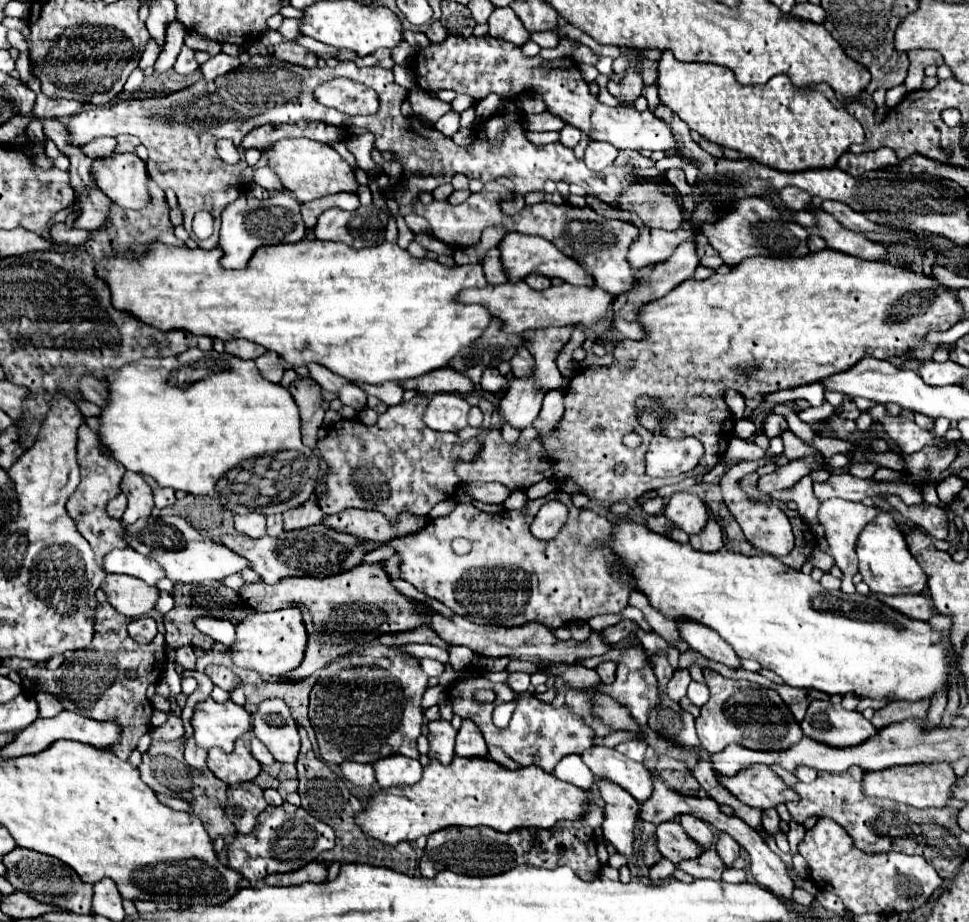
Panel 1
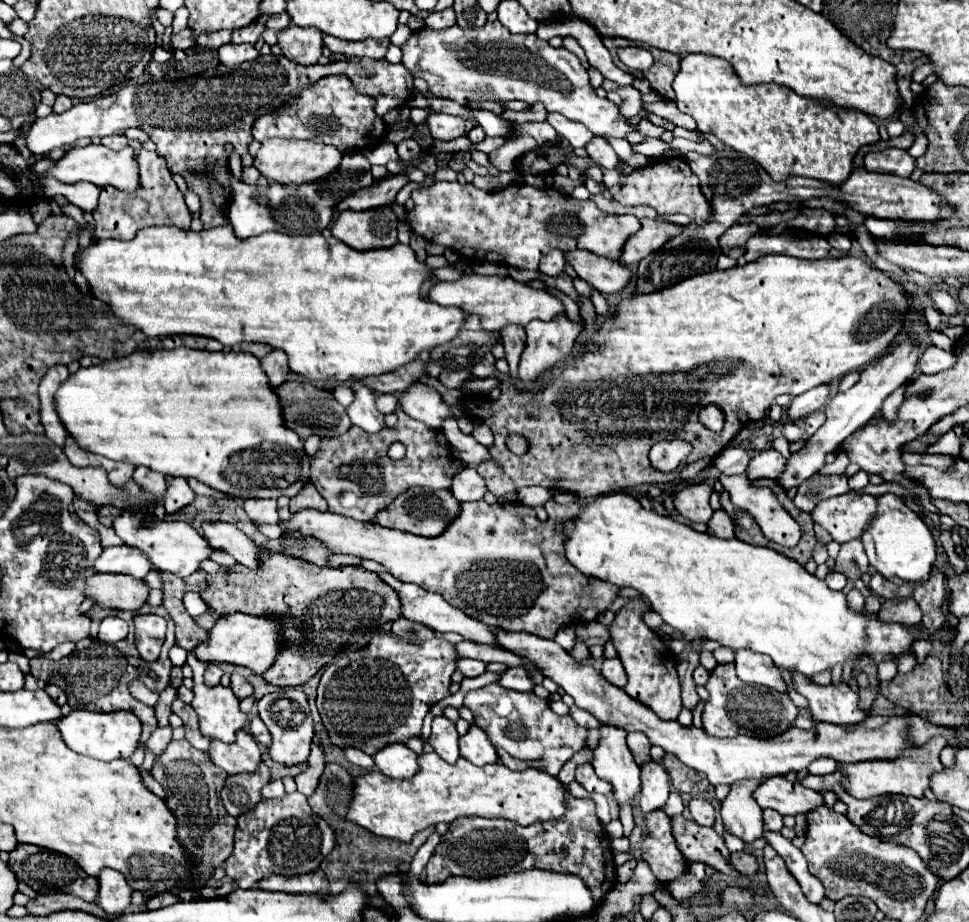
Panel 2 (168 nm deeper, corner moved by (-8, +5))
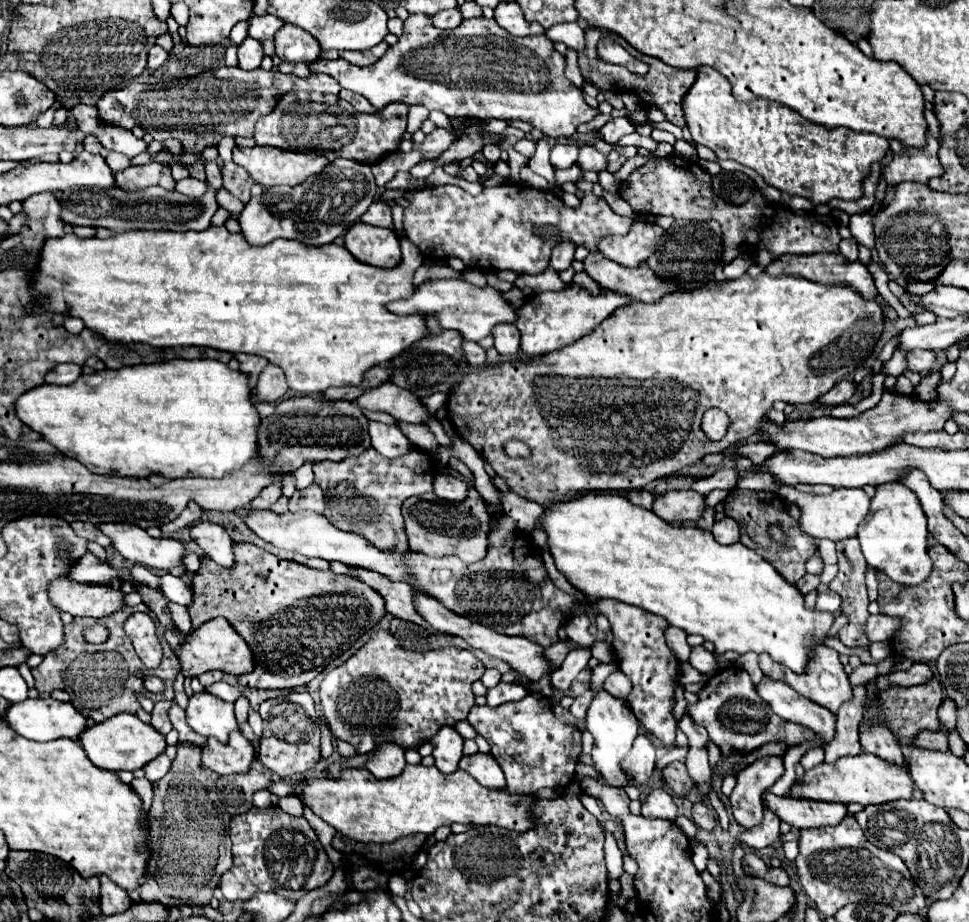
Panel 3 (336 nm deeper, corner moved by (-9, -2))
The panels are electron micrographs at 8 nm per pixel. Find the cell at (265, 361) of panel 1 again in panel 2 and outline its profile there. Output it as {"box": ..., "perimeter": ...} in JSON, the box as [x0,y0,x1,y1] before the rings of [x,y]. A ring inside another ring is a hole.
{"box":[260,349,290,387],"perimeter":[[[274,349],[272,353],[268,353],[262,361],[260,361],[266,377],[268,377],[268,383],[270,387],[278,387],[280,383],[286,381],[286,375],[290,373],[288,369],[288,361],[286,361],[286,353]]]}

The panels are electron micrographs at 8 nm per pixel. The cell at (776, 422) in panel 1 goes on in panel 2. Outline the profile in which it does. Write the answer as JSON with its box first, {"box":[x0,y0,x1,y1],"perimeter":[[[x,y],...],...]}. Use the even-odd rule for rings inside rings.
{"box":[790,385,830,419],"perimeter":[[[828,385],[814,387],[814,389],[810,389],[810,391],[794,397],[792,407],[790,407],[790,417],[798,419],[802,415],[810,415],[814,411],[824,409],[826,403],[828,403],[828,397],[830,397],[830,387]]]}

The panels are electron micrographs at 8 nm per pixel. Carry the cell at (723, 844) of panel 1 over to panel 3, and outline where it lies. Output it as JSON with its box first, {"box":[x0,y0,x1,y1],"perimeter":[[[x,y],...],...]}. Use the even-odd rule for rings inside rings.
{"box":[729,756,783,830],"perimeter":[[[765,756],[755,760],[751,766],[737,774],[737,786],[729,796],[731,812],[737,824],[745,830],[755,828],[763,822],[761,794],[775,784],[783,774],[781,756]]]}

